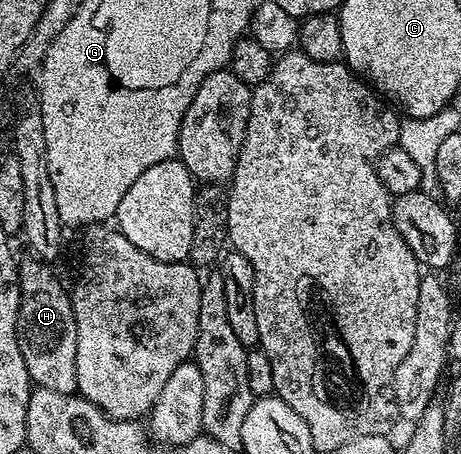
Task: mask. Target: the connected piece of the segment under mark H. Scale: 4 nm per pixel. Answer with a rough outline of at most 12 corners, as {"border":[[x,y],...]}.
{"border":[[18,267],[18,342],[39,389],[78,393],[70,293]]}

